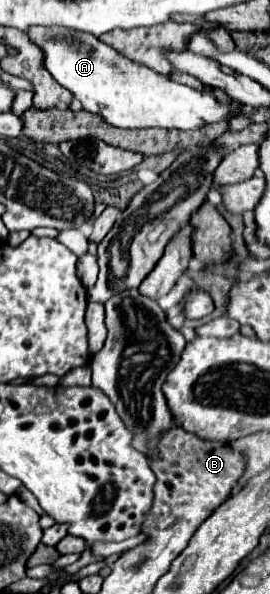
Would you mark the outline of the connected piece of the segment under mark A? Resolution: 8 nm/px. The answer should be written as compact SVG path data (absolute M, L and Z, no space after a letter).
M32 26L28 30L32 42L42 46L46 56L46 68L60 86L70 90L76 104L88 112L102 114L102 118L120 128L178 128L190 130L210 122L218 122L230 114L228 104L220 104L208 92L198 92L188 86L180 86L168 76L156 74L146 66L140 66L102 44L98 38L86 32L68 30L60 26L42 28Z

